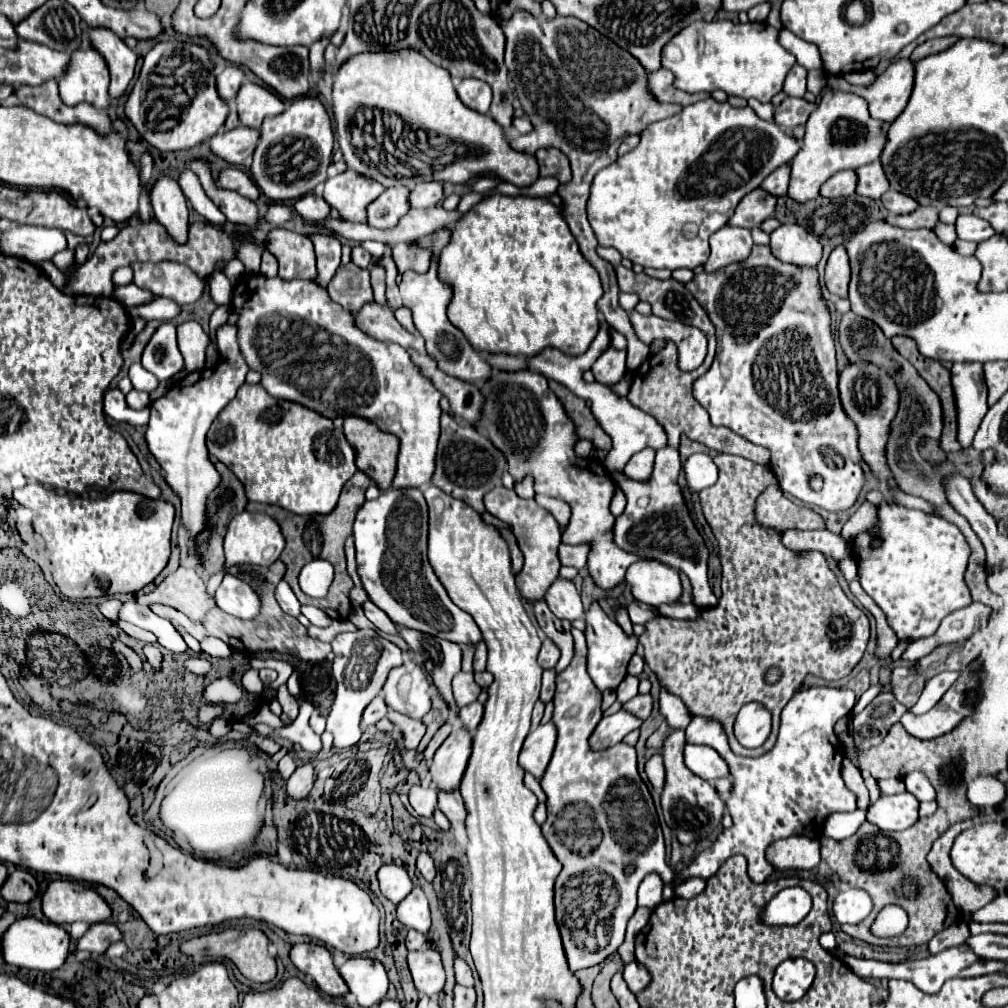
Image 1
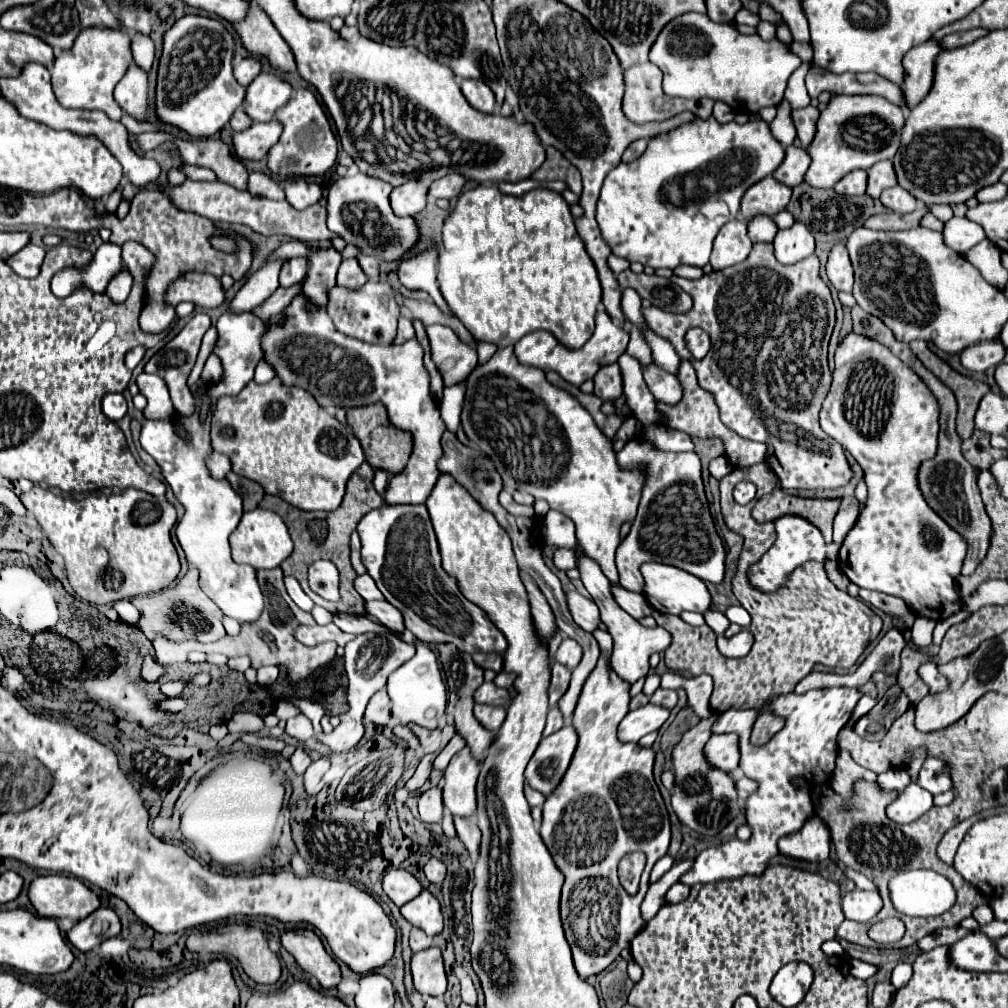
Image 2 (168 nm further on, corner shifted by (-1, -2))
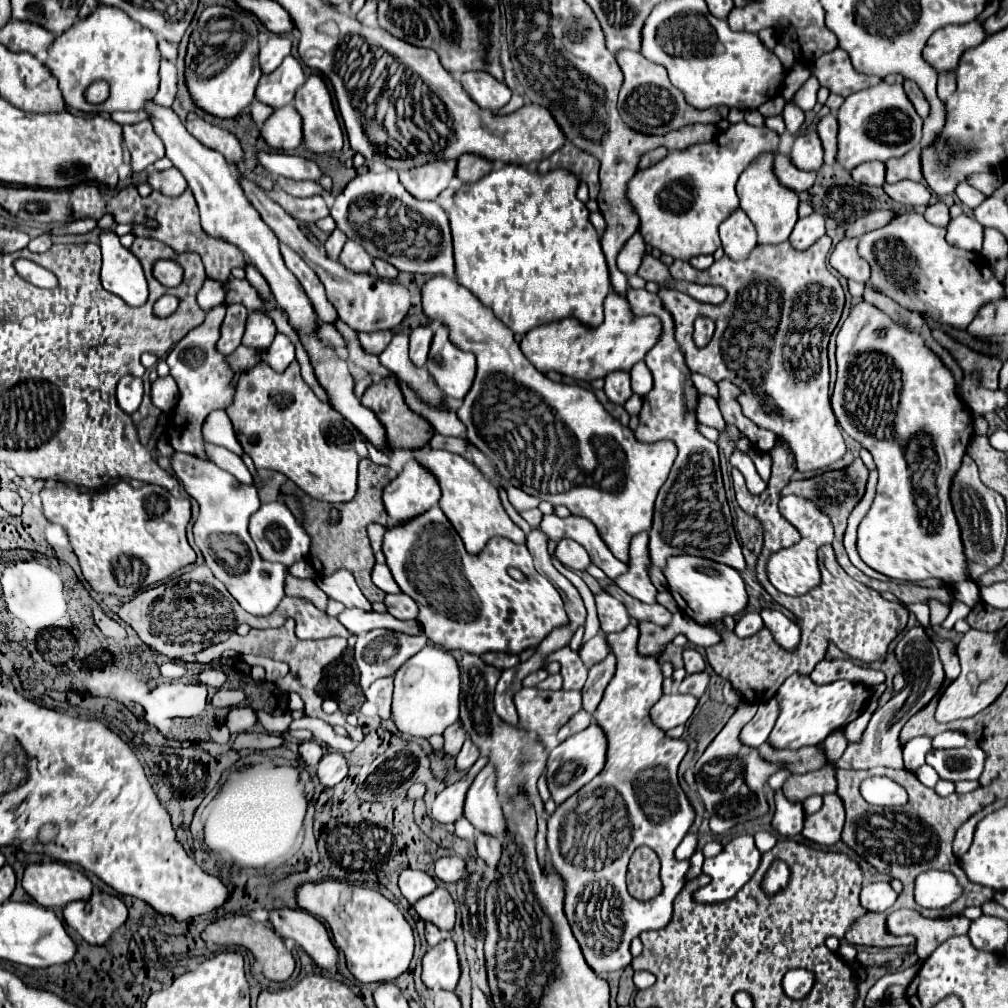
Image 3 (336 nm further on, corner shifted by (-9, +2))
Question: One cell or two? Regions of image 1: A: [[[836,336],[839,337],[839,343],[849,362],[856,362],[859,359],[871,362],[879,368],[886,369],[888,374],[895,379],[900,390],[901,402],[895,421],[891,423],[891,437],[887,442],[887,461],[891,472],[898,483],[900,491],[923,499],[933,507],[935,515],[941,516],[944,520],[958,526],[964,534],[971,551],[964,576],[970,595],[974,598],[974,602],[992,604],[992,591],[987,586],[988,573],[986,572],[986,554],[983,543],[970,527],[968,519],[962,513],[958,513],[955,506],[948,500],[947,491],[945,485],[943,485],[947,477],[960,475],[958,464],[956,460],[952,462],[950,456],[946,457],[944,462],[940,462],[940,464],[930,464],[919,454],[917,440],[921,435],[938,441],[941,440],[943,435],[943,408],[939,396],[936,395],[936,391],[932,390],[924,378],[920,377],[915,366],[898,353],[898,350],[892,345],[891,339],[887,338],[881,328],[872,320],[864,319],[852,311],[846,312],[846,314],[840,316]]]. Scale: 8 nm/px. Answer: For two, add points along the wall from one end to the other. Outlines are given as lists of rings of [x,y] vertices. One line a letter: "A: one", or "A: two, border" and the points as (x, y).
A: one

